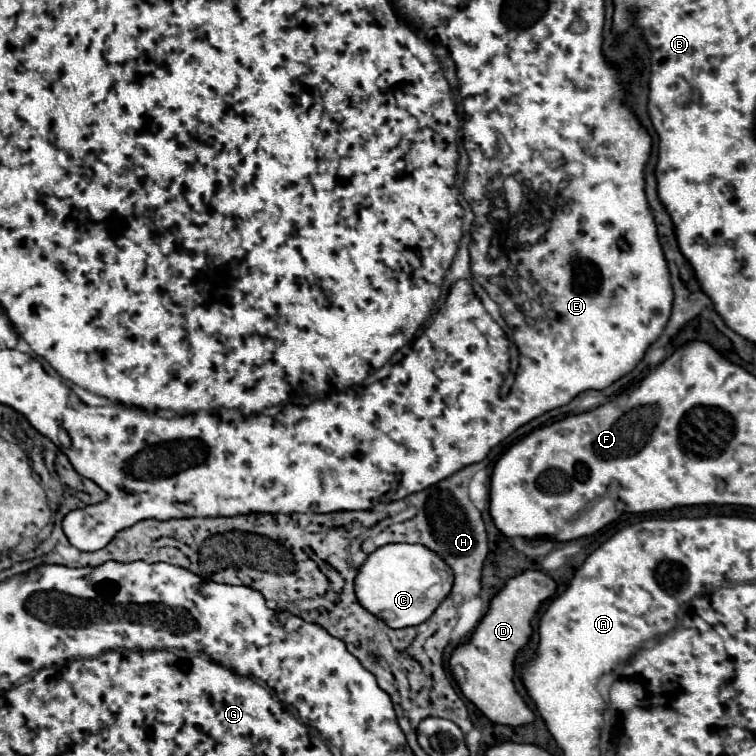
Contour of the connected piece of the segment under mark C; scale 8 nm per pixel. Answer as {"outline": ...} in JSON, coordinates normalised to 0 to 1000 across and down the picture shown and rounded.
{"outline":[[[511,720],[492,730],[471,762],[474,796],[516,831],[553,828],[566,820],[601,775],[601,757],[582,733],[558,720]]]}

